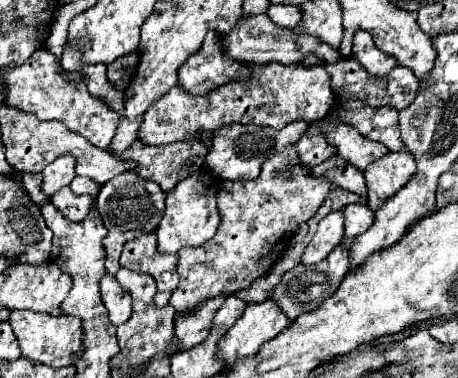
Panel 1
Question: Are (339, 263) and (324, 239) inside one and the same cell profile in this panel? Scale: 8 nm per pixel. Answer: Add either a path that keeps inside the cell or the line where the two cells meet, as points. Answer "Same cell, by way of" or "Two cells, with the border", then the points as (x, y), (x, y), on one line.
Two cells, with the border (300, 263), (304, 264), (305, 266), (317, 264), (317, 262), (320, 262), (321, 260), (327, 258), (327, 256), (339, 245)

